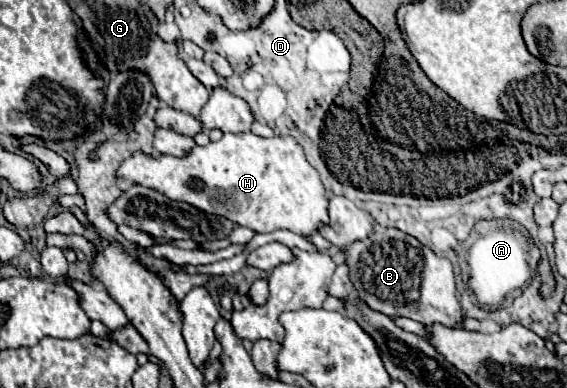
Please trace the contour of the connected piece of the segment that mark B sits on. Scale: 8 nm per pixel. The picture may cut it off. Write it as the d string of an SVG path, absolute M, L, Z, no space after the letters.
M385 229L383 233L373 233L371 237L353 243L345 251L351 283L359 299L373 311L379 311L391 319L409 317L427 327L433 323L457 327L465 317L449 259L435 255L415 237L399 229Z

